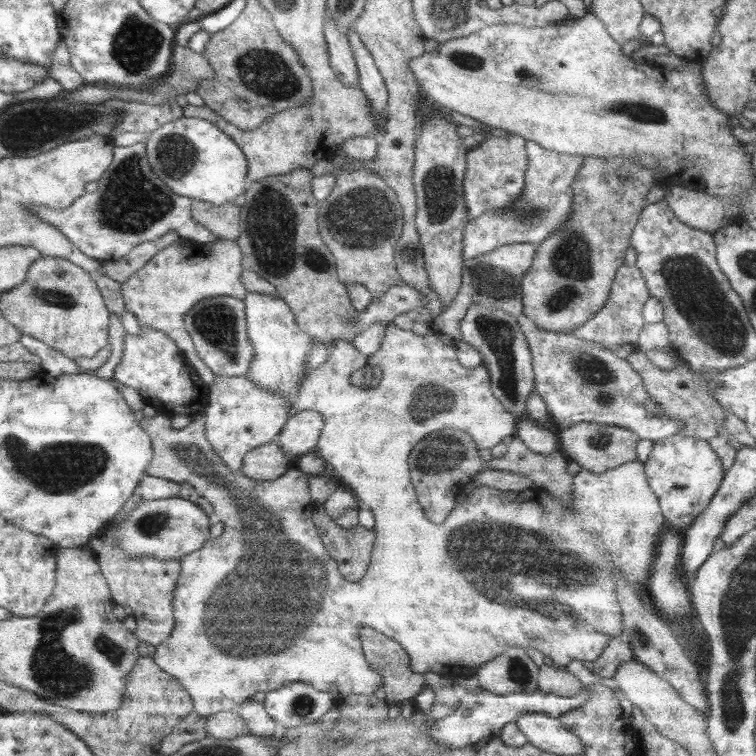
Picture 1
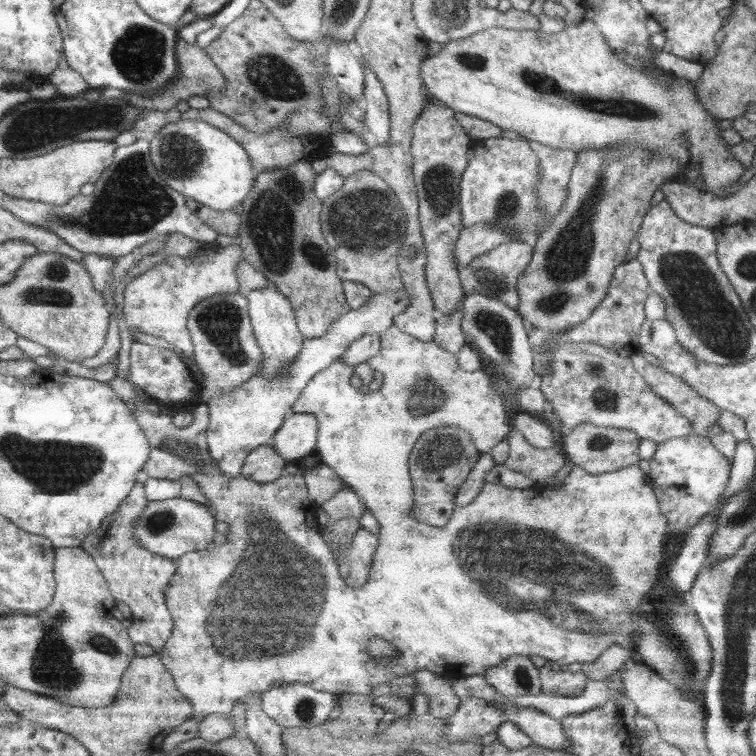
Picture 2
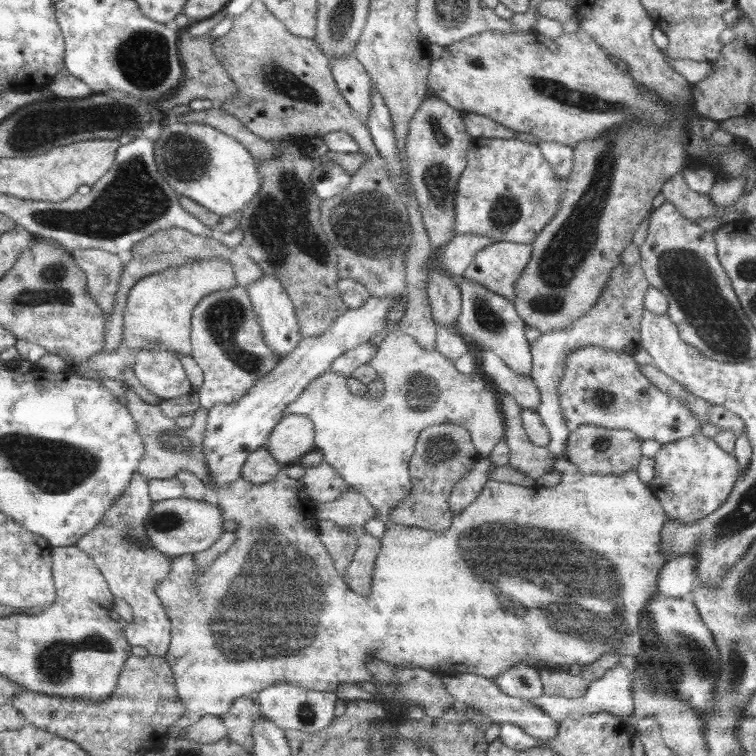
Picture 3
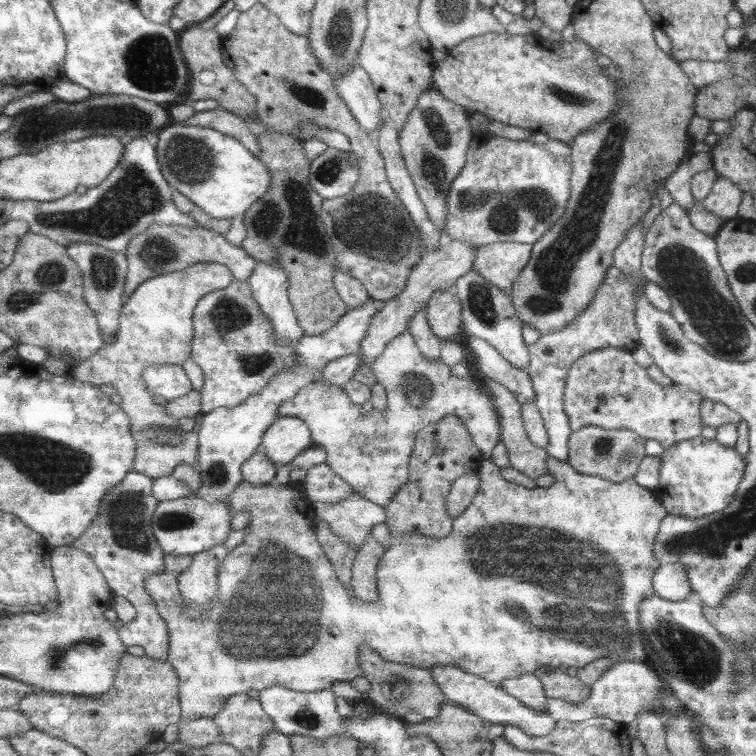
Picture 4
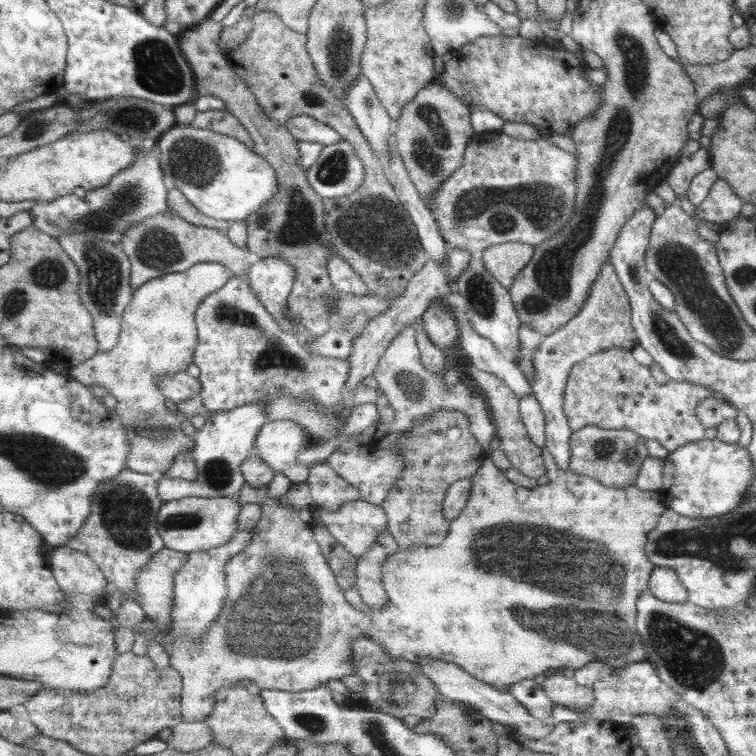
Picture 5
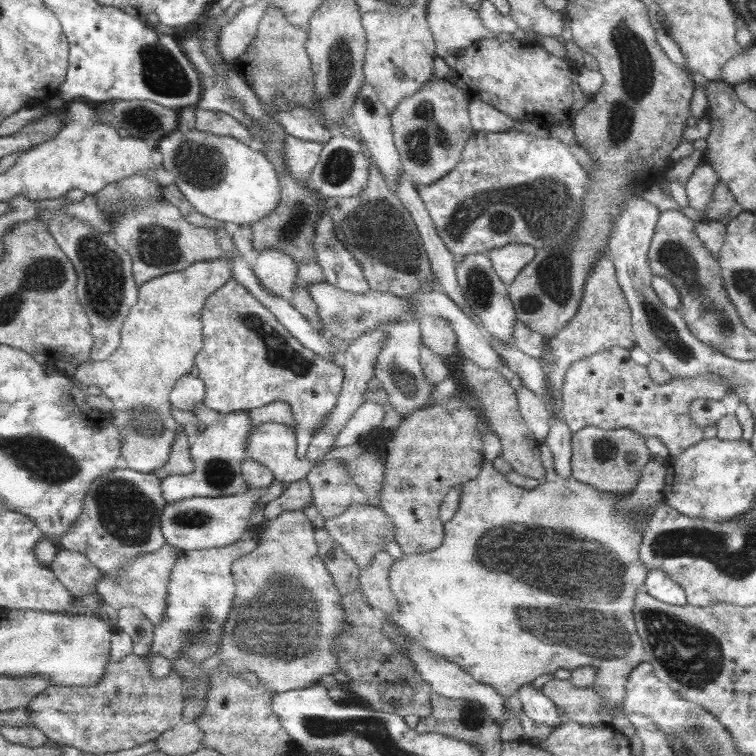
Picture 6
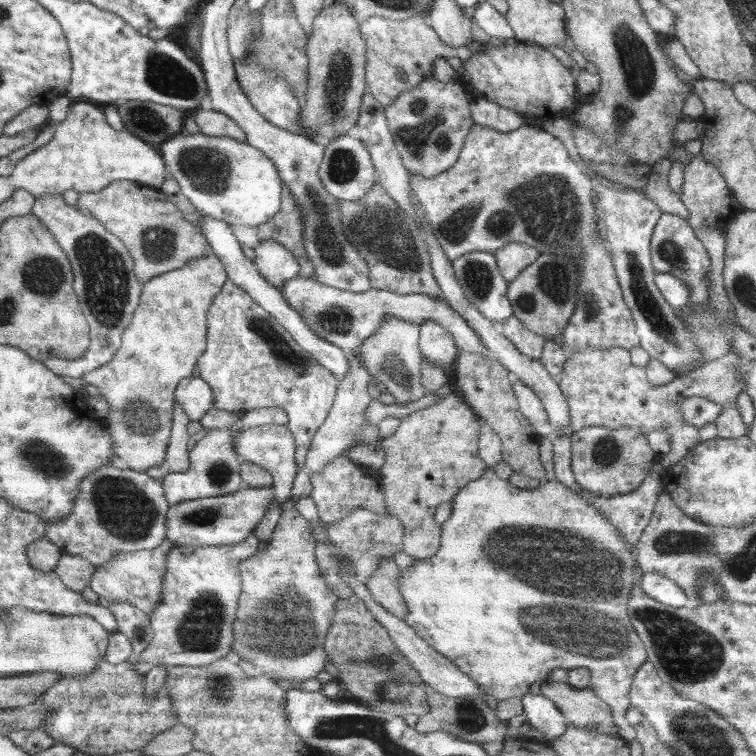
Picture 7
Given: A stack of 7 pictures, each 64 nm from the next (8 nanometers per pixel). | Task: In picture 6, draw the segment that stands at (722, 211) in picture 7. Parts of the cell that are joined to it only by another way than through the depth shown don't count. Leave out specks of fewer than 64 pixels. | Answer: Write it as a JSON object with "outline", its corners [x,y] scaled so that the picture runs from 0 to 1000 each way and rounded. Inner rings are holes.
{"outline":[[[935,216],[921,220],[906,246],[910,271],[923,279],[931,279],[942,266],[942,253],[950,241],[950,230]]]}

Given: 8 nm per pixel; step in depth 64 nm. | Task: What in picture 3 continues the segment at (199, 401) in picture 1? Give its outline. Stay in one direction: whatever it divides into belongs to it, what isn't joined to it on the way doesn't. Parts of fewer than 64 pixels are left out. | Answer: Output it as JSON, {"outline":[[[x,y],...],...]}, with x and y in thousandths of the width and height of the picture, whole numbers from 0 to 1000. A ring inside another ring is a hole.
{"outline":[[[187,460],[177,492],[181,501],[214,529],[235,526],[255,516],[241,480],[224,464]]]}

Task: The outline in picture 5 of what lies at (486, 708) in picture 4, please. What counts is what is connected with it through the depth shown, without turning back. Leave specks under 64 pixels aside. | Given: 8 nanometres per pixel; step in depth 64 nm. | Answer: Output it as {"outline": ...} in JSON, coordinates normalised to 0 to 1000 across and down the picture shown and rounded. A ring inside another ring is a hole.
{"outline":[[[561,870],[561,873],[556,873],[554,881],[558,890],[571,901],[574,909],[577,909],[577,914],[581,914],[582,919],[591,926],[616,930],[632,940],[635,947],[646,950],[652,956],[660,956],[684,966],[684,968],[690,970],[696,976],[702,976],[704,979],[720,976],[735,960],[735,952],[730,948],[720,951],[704,948],[704,944],[677,918],[661,915],[653,907],[630,898],[627,894],[619,892],[619,889],[611,888],[608,882],[598,878],[598,876]]]}

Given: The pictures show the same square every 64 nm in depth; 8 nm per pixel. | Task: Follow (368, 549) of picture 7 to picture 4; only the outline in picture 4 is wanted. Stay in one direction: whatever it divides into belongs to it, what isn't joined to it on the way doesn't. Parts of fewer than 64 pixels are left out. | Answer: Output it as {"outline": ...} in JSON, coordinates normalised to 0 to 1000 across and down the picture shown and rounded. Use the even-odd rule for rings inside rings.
{"outline":[[[471,651],[442,667],[414,664],[414,677],[418,689],[433,690],[439,704],[471,725],[471,729],[492,708],[496,693],[513,688],[508,671],[484,661]]]}

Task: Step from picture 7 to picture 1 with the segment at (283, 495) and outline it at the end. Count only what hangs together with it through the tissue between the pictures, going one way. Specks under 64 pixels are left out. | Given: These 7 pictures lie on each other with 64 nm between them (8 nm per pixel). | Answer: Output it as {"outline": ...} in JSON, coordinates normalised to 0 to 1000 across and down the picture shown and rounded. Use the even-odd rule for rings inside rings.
{"outline":[[[397,542],[382,549],[377,565],[364,579],[376,601],[393,607],[398,602],[417,597],[429,554],[422,545]]]}

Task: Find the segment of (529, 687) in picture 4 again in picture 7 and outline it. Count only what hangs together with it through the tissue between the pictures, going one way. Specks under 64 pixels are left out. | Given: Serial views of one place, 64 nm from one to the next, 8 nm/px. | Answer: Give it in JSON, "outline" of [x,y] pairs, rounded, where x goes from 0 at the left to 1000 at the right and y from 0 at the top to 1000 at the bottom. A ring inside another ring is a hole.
{"outline":[[[701,913],[689,923],[697,956],[718,971],[724,983],[745,972],[751,960],[750,951],[734,931],[717,918],[702,918]]]}

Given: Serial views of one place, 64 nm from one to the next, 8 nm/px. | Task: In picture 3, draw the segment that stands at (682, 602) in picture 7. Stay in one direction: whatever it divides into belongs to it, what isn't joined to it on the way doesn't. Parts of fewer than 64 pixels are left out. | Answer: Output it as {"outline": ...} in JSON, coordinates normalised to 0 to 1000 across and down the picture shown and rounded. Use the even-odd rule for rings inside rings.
{"outline":[[[909,730],[880,743],[869,762],[869,779],[881,790],[899,792],[911,790],[925,774],[919,761],[921,745],[919,730]]]}

